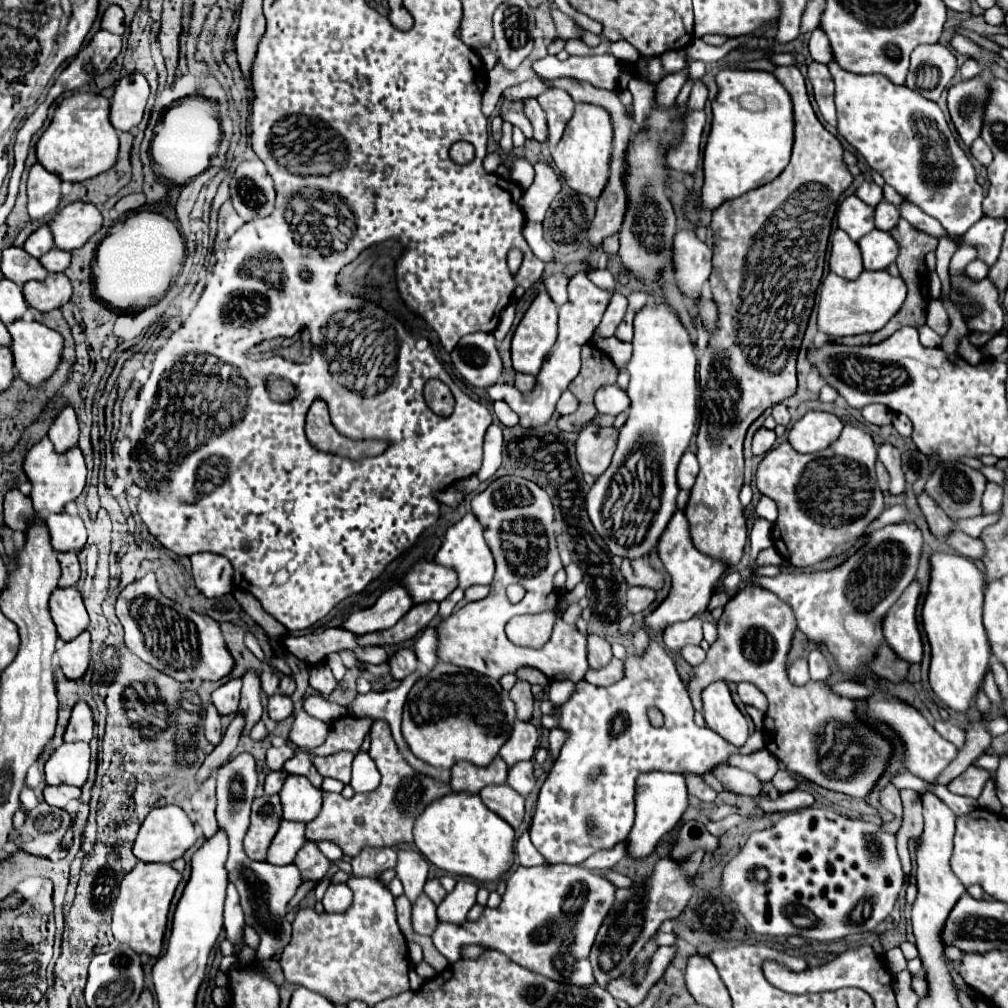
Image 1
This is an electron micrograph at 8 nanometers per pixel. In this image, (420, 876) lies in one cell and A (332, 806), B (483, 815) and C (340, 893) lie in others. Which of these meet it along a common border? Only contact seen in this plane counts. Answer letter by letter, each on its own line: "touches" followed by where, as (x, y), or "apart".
A: touches (402, 846)
B: touches (421, 853)
C: apart

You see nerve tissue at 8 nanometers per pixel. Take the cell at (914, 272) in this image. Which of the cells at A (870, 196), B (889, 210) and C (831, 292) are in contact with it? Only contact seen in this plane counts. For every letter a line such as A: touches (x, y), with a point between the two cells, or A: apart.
A: apart
B: touches (894, 225)
C: touches (887, 322)

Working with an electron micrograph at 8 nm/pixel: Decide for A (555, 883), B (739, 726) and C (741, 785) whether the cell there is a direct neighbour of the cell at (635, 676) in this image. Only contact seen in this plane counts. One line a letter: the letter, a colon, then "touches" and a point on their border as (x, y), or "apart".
A: touches (564, 863)
B: touches (724, 738)
C: touches (720, 765)

